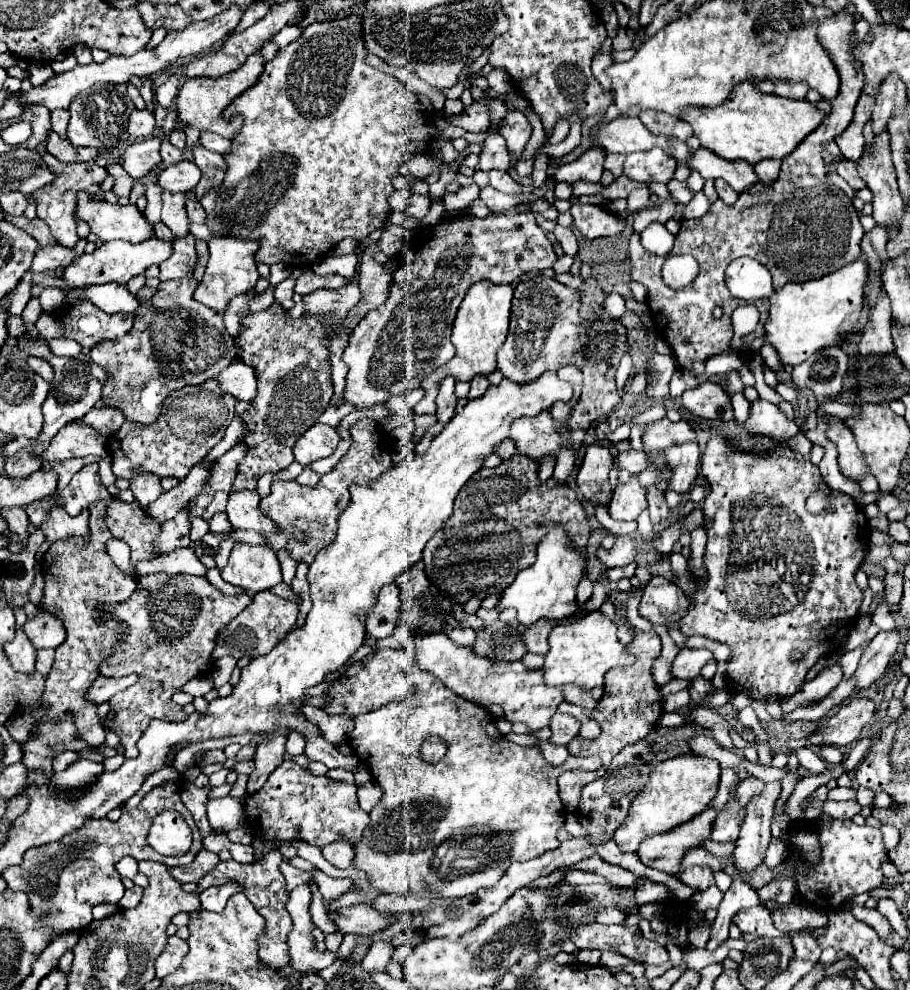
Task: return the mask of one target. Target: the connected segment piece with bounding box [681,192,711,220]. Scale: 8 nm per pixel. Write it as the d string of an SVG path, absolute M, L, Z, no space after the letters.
M697 192L695 196L693 196L693 200L683 208L683 220L691 220L691 218L699 218L699 216L705 216L707 214L707 210L709 210L709 200L705 198L705 194L703 192Z

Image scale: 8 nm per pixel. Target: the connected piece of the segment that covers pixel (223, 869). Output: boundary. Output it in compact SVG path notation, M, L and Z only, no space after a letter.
M271 850L267 856L263 856L257 864L239 864L235 860L229 860L229 862L219 862L215 870L211 870L199 884L197 884L197 892L209 888L209 886L221 886L225 884L227 880L233 882L237 880L237 884L243 886L243 894L251 900L251 904L255 906L255 910L265 918L265 932L261 934L261 940L257 940L259 944L259 958L265 960L269 966L273 968L285 968L287 962L289 962L289 954L287 954L287 934L289 930L293 928L293 922L291 922L291 916L289 912L285 910L285 904L289 900L289 892L285 888L285 878L279 870L279 864L281 864L281 854L279 850Z

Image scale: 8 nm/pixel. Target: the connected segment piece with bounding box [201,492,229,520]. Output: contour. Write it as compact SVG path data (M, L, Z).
M217 492L215 496L213 496L213 500L209 502L209 506L205 508L205 512L203 512L203 520L209 520L213 514L217 514L217 512L225 512L225 506L227 506L227 498L229 498L229 494L225 494L225 492Z

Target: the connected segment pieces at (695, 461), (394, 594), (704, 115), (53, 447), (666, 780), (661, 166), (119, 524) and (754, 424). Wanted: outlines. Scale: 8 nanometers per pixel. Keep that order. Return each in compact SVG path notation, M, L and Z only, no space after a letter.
M691 440L685 444L671 444L665 450L665 456L673 470L673 480L671 480L673 490L687 496L689 490L693 488L693 482L699 472L701 452L699 452L697 440Z
M395 582L381 588L377 596L377 604L365 616L367 634L373 638L391 636L399 620L399 604L401 604L401 598L399 598L399 588Z
M745 80L745 84L737 84L737 88L733 88L733 96L717 108L685 108L683 116L683 120L693 126L703 148L709 148L725 160L745 160L749 164L757 164L763 158L785 158L823 122L823 118L825 112L817 110L815 104L761 94L761 90L749 80Z
M73 420L53 436L49 448L43 452L45 462L59 462L67 458L83 458L89 454L107 456L109 444L107 436L99 434L93 426L85 424L83 420Z
M695 754L675 756L657 764L657 768L653 768L649 776L649 784L645 784L641 794L635 796L625 824L615 832L617 846L623 852L637 852L643 838L653 836L655 832L667 832L669 828L679 826L701 814L717 794L719 772L721 768L717 760Z
M661 148L631 153L625 160L625 176L637 182L669 182L675 172L675 160Z
M111 498L111 504L107 508L107 526L113 536L131 548L131 564L157 558L151 542L159 534L159 524L155 520L149 520L137 502L125 504L117 498Z
M755 400L751 404L749 418L745 420L745 430L751 436L767 436L767 438L791 438L799 432L795 422L789 422L785 414L771 402L765 400Z

